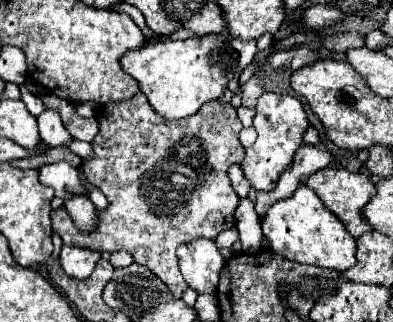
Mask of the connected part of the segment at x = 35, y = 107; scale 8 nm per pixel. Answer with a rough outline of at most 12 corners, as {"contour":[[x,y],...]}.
{"contour":[[19,86],[21,100],[33,116],[45,110],[39,97]]}

